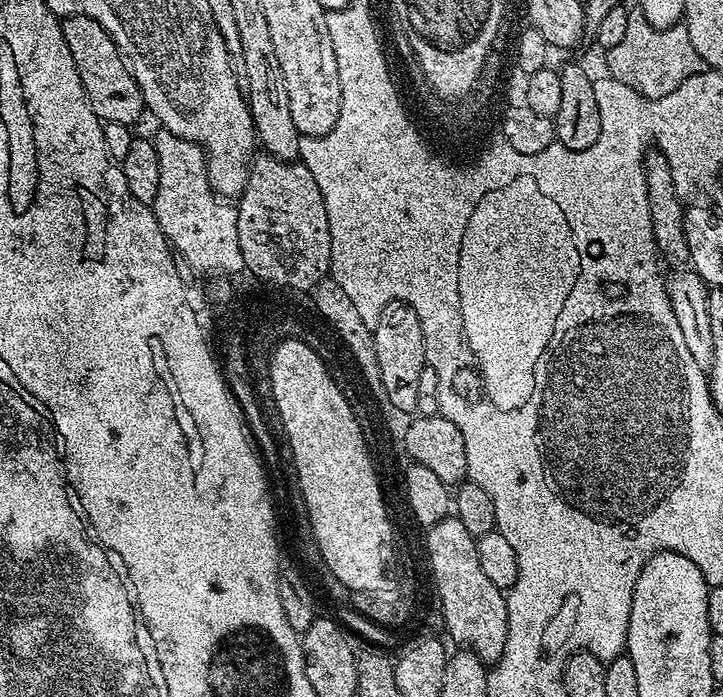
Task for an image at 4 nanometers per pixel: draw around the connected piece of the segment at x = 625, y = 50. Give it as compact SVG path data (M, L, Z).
M638 8L629 11L625 37L616 46L607 49L604 56L607 73L616 81L635 88L648 100L657 100L673 93L686 78L704 68L703 60L682 24L670 28L653 28Z

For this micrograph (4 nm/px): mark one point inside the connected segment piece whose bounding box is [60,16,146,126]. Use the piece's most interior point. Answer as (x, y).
(114, 94)

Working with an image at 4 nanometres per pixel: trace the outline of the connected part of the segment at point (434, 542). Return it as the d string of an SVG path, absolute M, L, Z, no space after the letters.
M452 514L427 529L426 536L433 560L429 565L430 580L434 585L434 595L440 599L447 634L449 632L460 643L457 645L474 653L480 660L499 660L506 646L508 598L501 588L486 578L482 565L478 563L476 537Z

